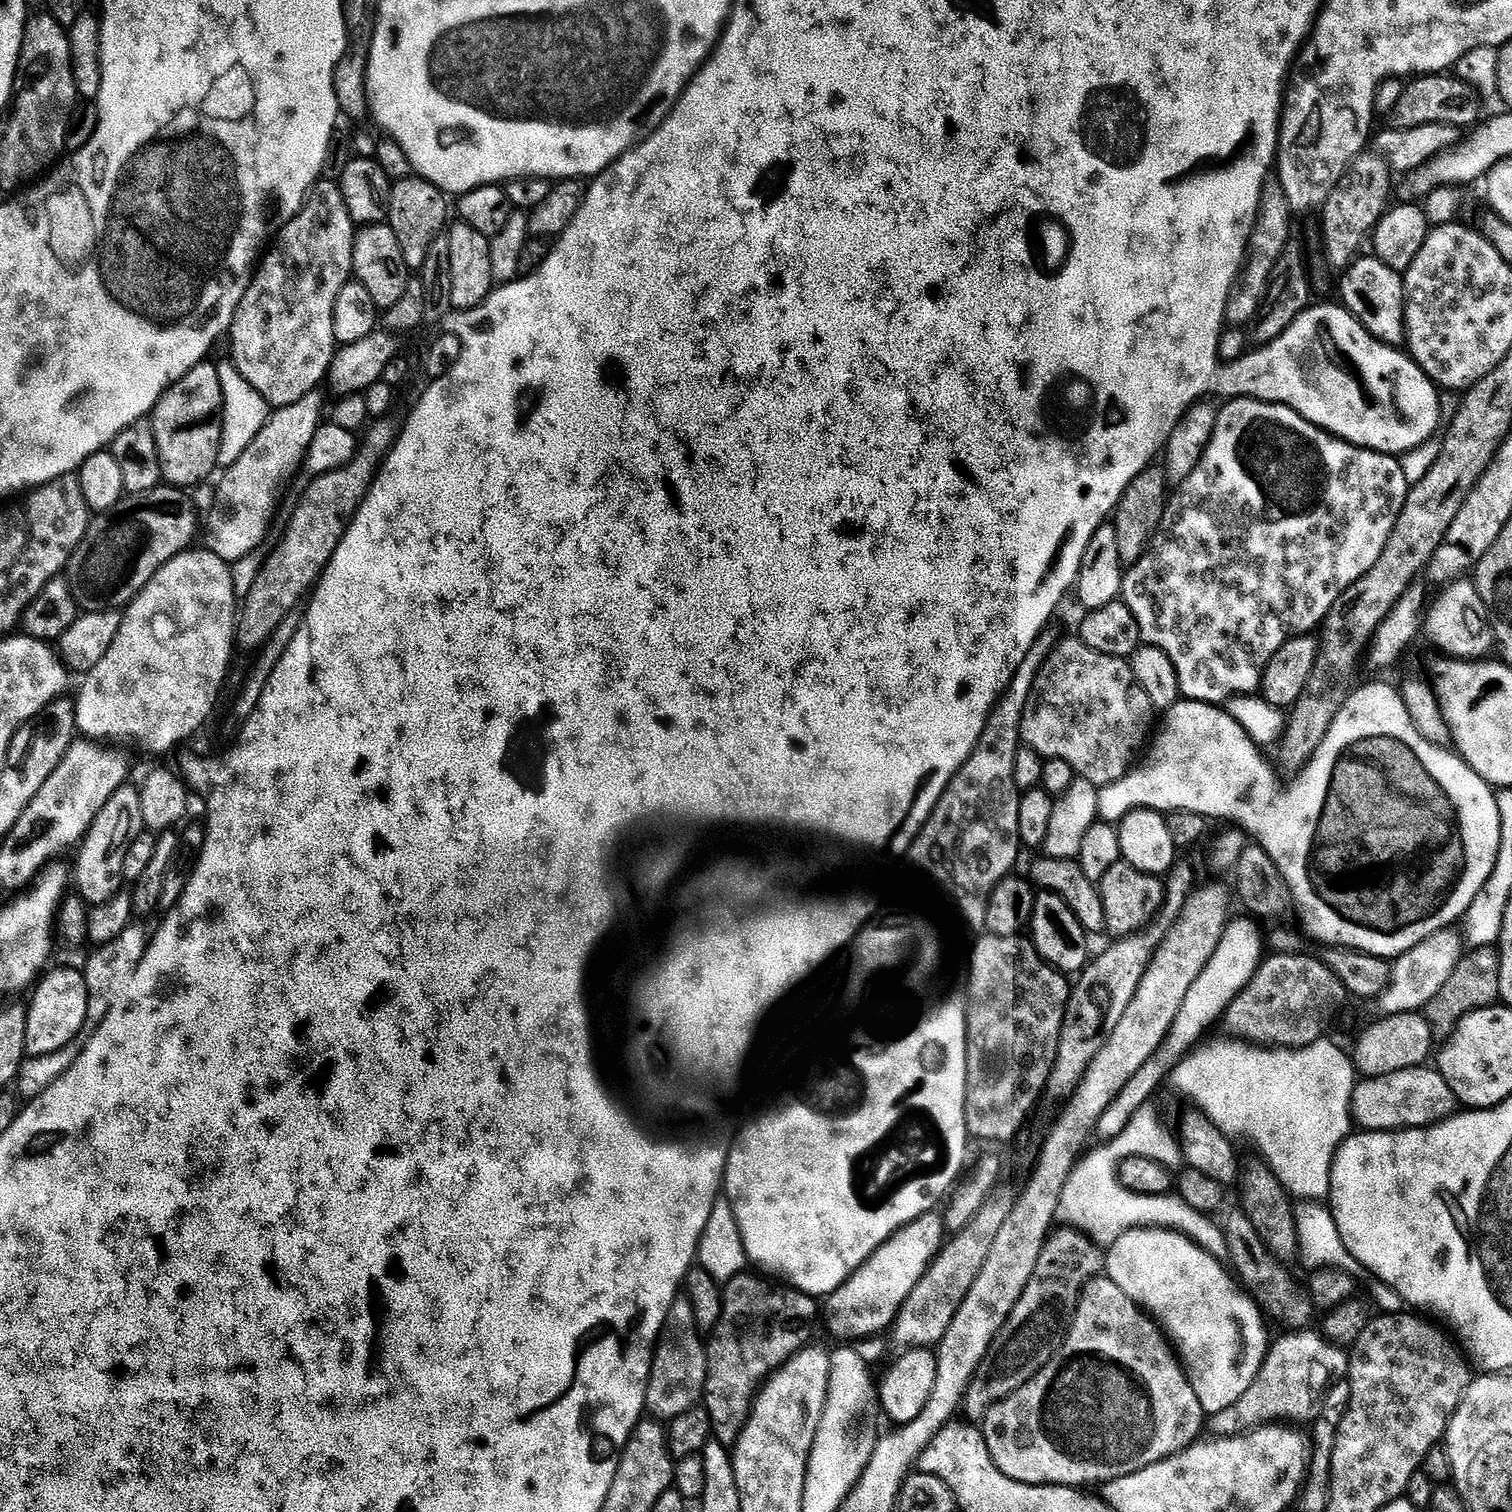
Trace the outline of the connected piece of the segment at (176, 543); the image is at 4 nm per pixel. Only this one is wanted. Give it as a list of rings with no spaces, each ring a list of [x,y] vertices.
[[[159,486],[144,495],[129,495],[127,498],[120,501],[115,508],[112,509],[110,515],[100,514],[95,517],[88,525],[88,535],[82,538],[82,542],[76,547],[76,553],[72,556],[71,562],[66,569],[66,579],[68,586],[72,590],[72,596],[84,610],[95,610],[98,612],[110,612],[113,610],[124,610],[135,599],[137,595],[143,591],[144,587],[158,574],[167,563],[170,563],[176,556],[189,551],[197,542],[196,531],[201,531],[201,517],[196,517],[196,508],[192,505],[192,500],[187,491],[183,488],[175,486]]]

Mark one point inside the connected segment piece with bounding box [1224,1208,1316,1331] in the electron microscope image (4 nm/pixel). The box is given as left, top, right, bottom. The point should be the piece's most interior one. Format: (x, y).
(1267, 1279)

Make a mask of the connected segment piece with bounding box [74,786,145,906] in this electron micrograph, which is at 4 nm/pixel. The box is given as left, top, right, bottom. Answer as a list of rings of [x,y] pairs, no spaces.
[[[125,786],[118,789],[106,802],[98,816],[94,818],[91,831],[93,833],[116,832],[116,848],[112,844],[103,844],[102,841],[96,840],[93,844],[85,843],[79,849],[81,852],[80,857],[76,860],[76,868],[74,864],[74,884],[75,887],[76,884],[80,887],[78,889],[79,895],[87,905],[106,904],[110,902],[110,898],[117,896],[125,887],[126,854],[132,843],[140,837],[140,833],[145,831],[142,810],[140,809],[140,794],[139,787]]]

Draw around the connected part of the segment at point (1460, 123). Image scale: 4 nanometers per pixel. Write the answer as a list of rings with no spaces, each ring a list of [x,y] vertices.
[[[1455,74],[1418,76],[1411,83],[1405,87],[1402,99],[1390,117],[1391,123],[1397,129],[1448,124],[1459,130],[1468,130],[1480,124],[1485,115],[1483,112],[1486,104],[1481,95],[1474,86],[1460,80]]]

